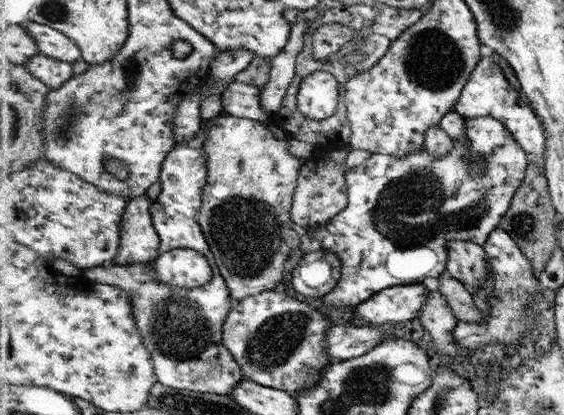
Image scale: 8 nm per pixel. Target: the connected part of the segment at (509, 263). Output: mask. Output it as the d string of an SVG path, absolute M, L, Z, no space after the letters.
M496 228L488 235L487 242L483 244L483 249L487 253L487 258L492 267L492 277L494 278L495 293L490 299L492 310L486 318L481 318L479 322L458 321L452 337L460 349L486 348L495 344L511 346L514 342L522 340L529 332L527 326L533 324L534 315L528 317L522 313L524 306L530 304L530 298L534 298L536 292L543 293L544 288L539 285L538 276L534 276L531 264L527 256L516 246L516 243L504 230Z

